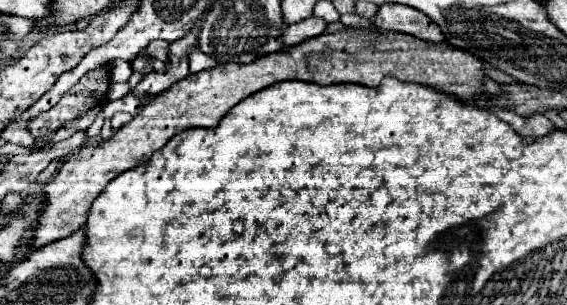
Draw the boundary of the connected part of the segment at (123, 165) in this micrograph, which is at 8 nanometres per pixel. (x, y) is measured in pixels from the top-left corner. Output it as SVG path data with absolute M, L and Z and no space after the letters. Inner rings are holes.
M345 28L335 34L321 34L291 48L283 46L277 54L267 54L265 58L257 58L249 64L219 64L211 70L189 74L177 82L177 86L165 90L165 94L151 98L143 110L109 140L97 146L87 144L75 154L67 156L57 178L43 188L45 202L39 210L37 228L29 240L31 250L47 246L83 228L87 222L87 212L103 188L121 172L149 162L151 154L161 150L175 134L189 128L215 128L237 102L275 82L303 80L321 86L351 82L375 88L383 76L395 76L401 82L425 84L441 90L443 94L471 100L483 94L481 78L485 74L483 62L473 58L469 52L461 52L445 42L433 46L407 34L381 32L377 28ZM325 50L331 50L331 54L325 56Z

